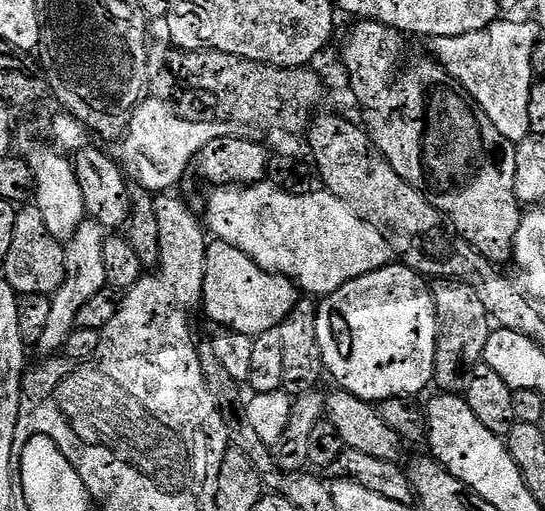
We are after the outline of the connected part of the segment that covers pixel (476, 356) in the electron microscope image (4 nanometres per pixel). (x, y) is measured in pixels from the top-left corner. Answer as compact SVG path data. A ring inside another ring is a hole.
M441 279L432 286L433 302L437 308L437 359L433 371L438 378L453 377L456 373L472 370L485 356L491 320L475 291L464 283Z

